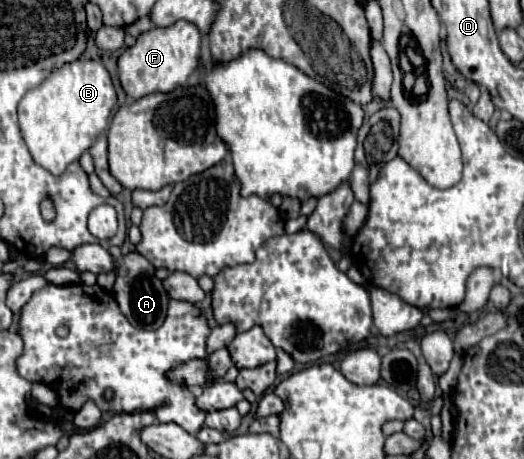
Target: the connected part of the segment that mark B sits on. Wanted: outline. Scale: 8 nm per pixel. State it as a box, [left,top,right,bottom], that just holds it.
[19,58,117,176]

